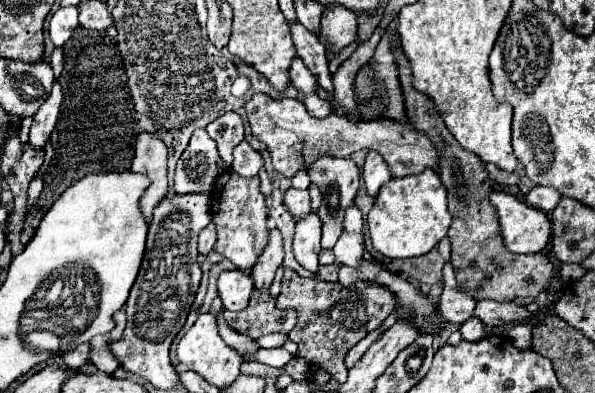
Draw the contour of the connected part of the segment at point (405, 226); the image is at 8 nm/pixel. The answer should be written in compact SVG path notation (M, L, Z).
M424 169L418 175L390 179L378 193L372 211L368 213L368 231L372 247L386 257L420 257L426 255L440 239L446 237L452 217L446 207L446 189L434 169Z

